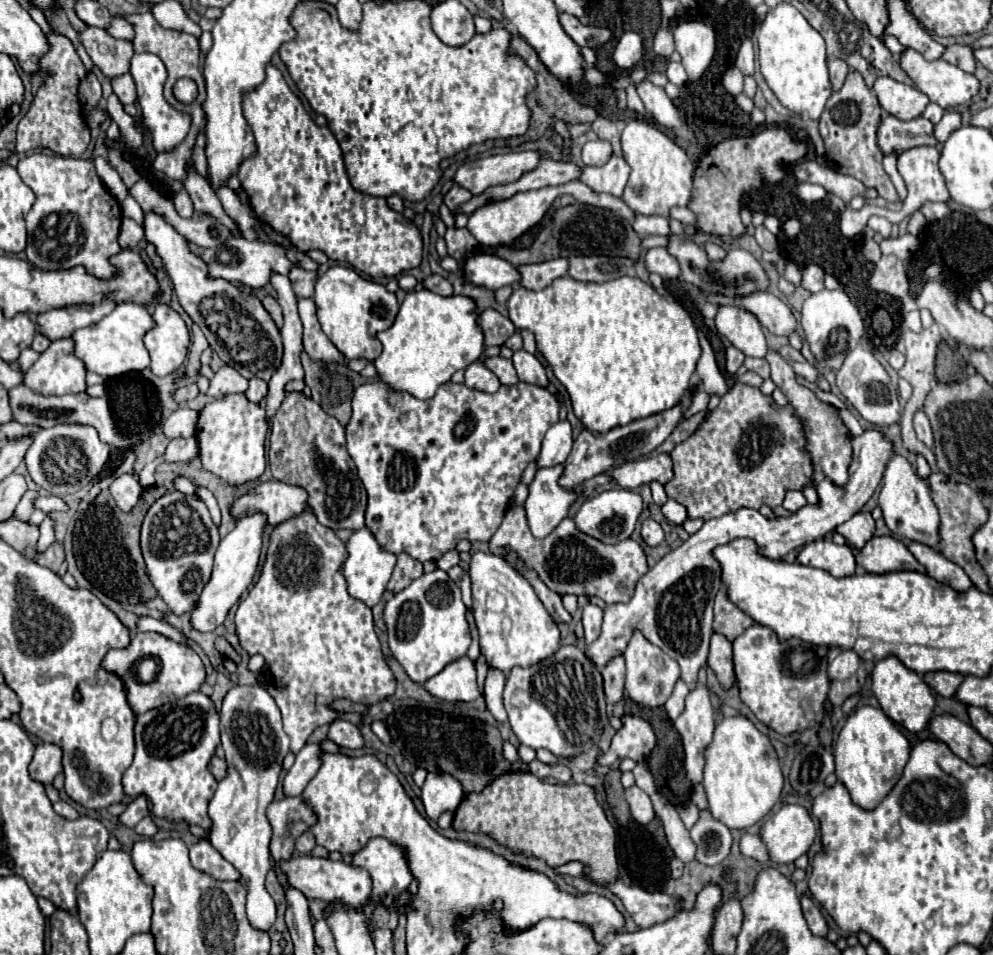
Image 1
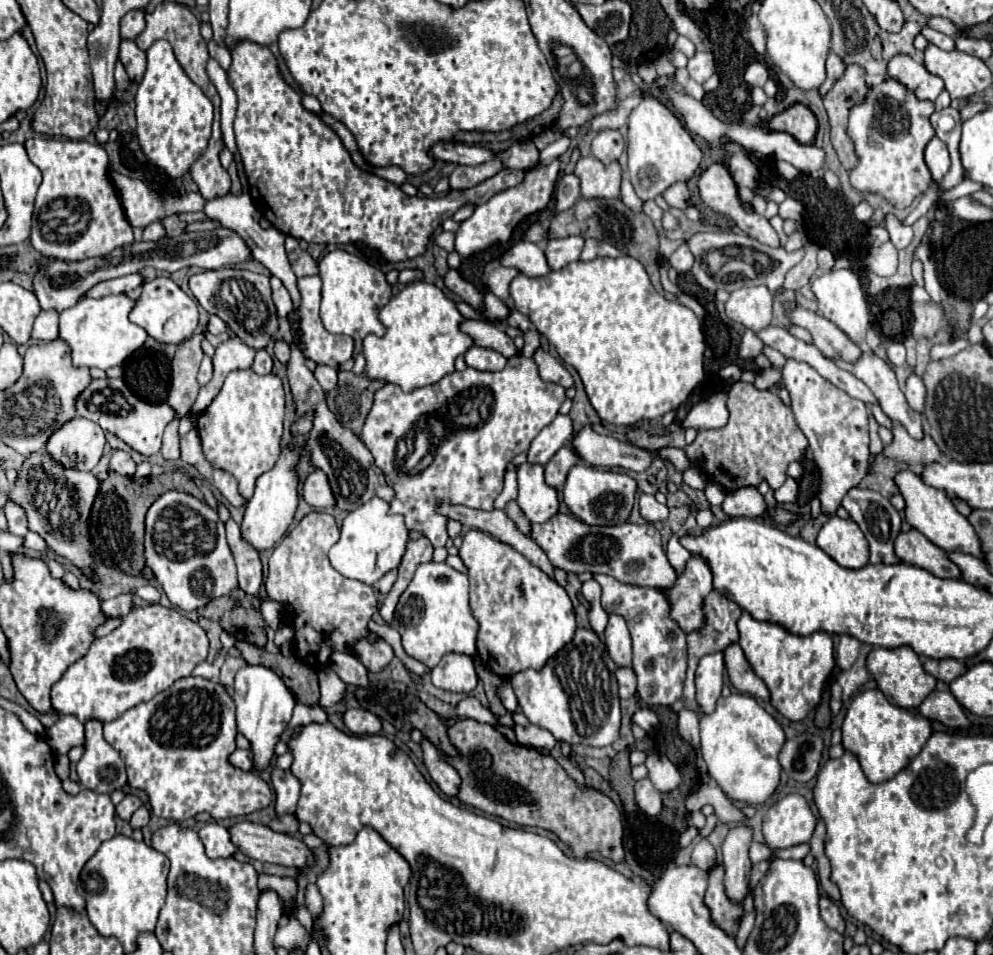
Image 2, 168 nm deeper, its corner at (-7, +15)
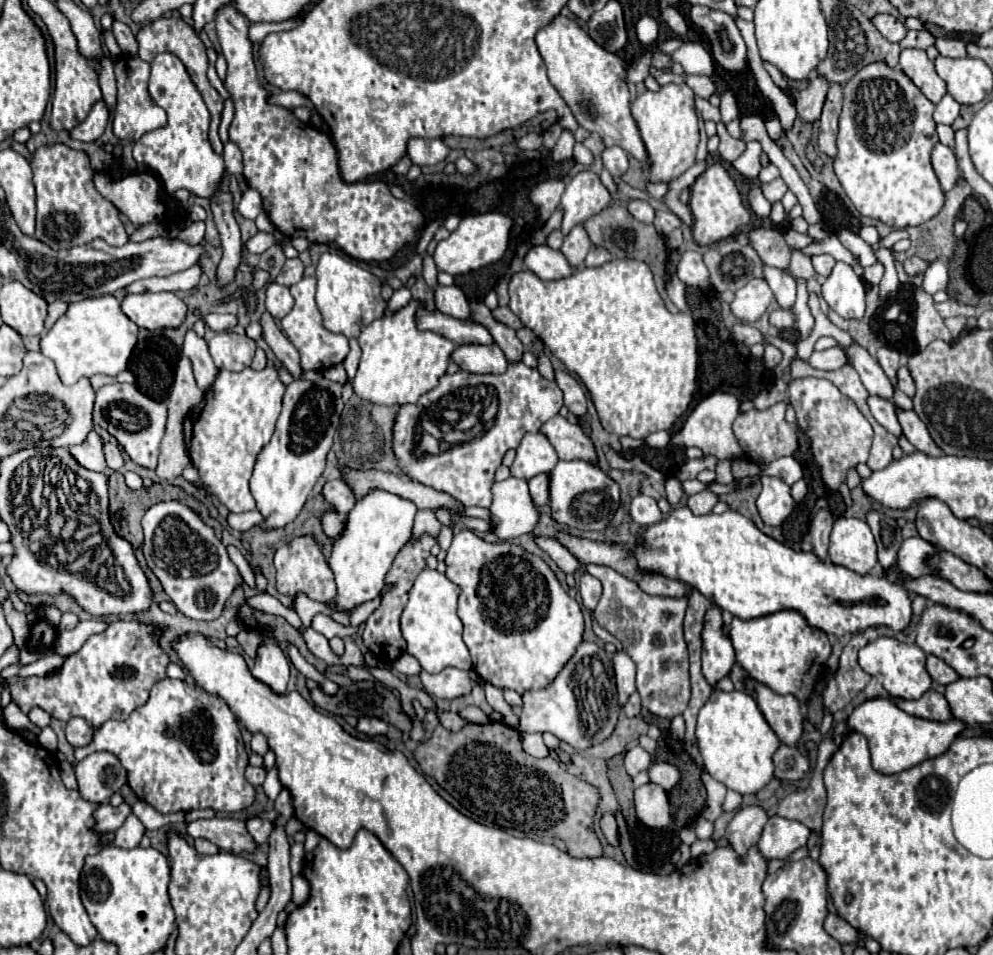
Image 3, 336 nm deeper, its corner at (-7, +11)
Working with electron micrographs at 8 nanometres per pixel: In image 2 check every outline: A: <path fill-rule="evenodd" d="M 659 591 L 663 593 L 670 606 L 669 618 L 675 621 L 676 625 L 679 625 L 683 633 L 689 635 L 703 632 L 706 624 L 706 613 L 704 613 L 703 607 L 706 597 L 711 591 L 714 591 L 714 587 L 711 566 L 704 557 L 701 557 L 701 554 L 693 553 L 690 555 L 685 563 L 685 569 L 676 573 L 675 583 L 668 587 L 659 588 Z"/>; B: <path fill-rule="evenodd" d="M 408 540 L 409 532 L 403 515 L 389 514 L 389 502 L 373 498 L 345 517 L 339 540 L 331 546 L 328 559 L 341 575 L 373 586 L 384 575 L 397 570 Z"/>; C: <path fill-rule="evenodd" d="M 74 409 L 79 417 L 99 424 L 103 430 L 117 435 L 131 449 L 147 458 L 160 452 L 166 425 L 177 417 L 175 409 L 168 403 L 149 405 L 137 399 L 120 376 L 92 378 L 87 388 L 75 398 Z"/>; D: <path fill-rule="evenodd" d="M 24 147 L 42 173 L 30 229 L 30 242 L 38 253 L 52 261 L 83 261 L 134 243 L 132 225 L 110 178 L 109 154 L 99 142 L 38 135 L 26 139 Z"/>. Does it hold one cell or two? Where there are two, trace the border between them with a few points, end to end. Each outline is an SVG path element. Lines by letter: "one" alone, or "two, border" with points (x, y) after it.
A: one
B: one
C: one
D: one

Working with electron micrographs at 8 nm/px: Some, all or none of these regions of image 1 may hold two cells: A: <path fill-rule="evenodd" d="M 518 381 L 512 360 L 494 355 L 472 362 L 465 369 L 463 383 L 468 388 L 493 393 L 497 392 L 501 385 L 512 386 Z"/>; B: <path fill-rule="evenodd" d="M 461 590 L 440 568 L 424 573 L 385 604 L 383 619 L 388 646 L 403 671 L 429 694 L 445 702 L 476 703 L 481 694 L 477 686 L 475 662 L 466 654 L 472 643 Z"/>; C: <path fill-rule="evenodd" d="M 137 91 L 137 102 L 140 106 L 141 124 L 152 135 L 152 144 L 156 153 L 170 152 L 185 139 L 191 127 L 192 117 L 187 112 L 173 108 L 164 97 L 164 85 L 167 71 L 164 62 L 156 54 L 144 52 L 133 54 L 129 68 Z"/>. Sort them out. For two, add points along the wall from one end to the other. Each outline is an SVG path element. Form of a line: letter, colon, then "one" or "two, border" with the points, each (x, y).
A: two, border (482, 360), (492, 372), (501, 384)
B: two, border (465, 655), (448, 663), (422, 684)
C: one

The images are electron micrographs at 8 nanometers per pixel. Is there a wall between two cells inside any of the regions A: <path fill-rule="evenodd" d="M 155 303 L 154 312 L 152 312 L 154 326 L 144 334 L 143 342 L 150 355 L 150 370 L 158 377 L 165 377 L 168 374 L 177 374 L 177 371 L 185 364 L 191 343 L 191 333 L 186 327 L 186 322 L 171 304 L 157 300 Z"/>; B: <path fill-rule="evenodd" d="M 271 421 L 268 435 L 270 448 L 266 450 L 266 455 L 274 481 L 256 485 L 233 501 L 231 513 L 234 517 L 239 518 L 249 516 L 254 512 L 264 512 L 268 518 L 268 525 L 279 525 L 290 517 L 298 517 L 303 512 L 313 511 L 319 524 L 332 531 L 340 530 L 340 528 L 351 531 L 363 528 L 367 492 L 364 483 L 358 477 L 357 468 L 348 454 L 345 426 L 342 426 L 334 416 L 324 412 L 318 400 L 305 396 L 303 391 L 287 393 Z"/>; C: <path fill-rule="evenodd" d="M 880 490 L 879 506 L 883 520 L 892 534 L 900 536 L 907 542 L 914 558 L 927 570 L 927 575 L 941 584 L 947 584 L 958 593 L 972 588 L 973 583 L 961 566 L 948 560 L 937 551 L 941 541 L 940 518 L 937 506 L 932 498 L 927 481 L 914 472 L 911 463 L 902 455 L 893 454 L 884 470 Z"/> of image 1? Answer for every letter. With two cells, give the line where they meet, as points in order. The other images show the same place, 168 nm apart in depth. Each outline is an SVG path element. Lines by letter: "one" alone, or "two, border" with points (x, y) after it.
A: one
B: two, border (274, 480), (278, 479), (300, 486), (307, 493), (307, 503), (311, 510)
C: two, border (907, 542), (909, 540), (918, 541), (936, 549)

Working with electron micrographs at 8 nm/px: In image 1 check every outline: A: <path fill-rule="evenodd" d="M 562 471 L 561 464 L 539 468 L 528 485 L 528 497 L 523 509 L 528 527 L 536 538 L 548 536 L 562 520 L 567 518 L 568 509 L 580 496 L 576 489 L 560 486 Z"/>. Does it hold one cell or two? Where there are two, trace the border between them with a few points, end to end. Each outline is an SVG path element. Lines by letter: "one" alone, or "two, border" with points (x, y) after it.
A: one

